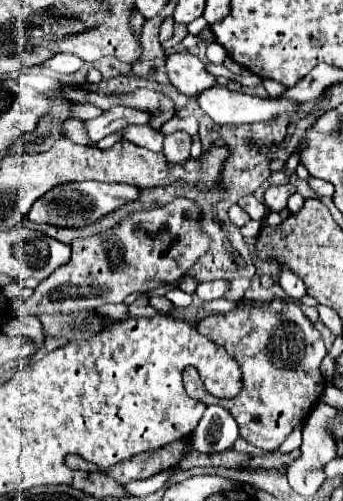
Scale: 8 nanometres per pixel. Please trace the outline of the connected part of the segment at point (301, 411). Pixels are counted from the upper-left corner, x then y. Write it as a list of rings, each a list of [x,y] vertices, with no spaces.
[[[275,298],[273,302],[239,302],[231,312],[211,314],[197,322],[197,332],[223,346],[243,370],[243,390],[237,398],[221,400],[207,392],[198,371],[192,366],[182,374],[187,394],[205,404],[221,404],[239,424],[239,434],[265,452],[277,450],[293,428],[303,426],[311,406],[321,398],[325,380],[319,364],[327,354],[321,334],[301,312],[297,302]]]

